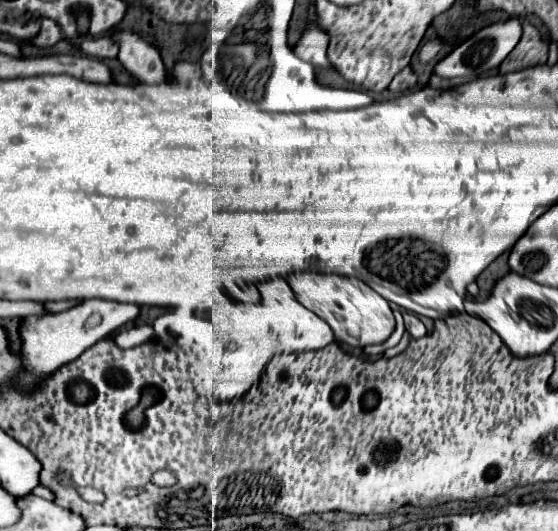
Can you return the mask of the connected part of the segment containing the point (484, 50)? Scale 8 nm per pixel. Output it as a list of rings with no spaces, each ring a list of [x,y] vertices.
[[[508,19],[508,21],[498,21],[492,23],[478,33],[474,33],[470,39],[466,39],[462,45],[458,45],[452,53],[448,53],[444,59],[440,59],[434,65],[434,75],[438,77],[470,77],[474,73],[484,73],[490,69],[498,69],[498,65],[508,57],[508,53],[518,45],[520,41],[520,25],[518,19]]]

